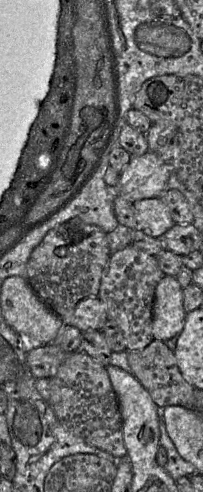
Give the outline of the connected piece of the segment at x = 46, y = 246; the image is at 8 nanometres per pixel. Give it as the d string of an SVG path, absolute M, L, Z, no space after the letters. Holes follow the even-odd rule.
M76 217L52 229L32 252L26 279L40 300L64 319L73 314L80 301L87 297L98 297L111 256L107 233L100 227L86 224ZM70 231L82 231L84 238L79 242L71 242Z

